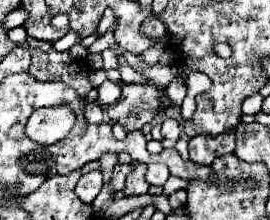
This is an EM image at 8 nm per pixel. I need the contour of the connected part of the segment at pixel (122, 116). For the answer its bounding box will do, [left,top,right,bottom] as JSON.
[106,83,160,131]

